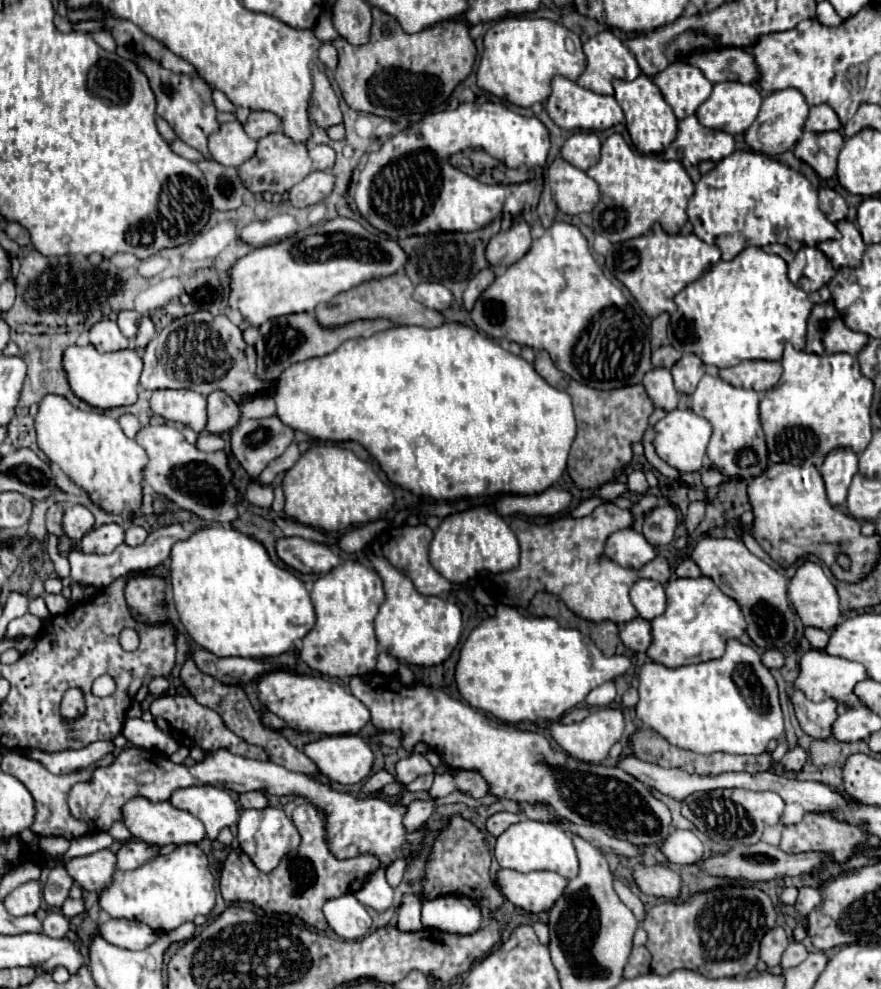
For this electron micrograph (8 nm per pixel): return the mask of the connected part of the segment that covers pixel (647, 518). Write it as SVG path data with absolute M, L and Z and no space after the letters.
M662 505L662 507L654 507L650 513L644 515L642 533L656 547L668 545L670 541L674 541L676 525L678 525L676 507L674 505Z

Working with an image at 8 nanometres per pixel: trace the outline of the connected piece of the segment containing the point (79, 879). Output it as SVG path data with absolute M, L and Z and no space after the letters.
M104 849L94 855L74 857L68 863L68 873L86 891L100 893L112 885L112 877L116 873L116 855L110 849Z

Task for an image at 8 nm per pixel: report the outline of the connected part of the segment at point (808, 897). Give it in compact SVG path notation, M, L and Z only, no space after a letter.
M802 887L798 891L798 899L796 899L794 907L800 915L808 915L820 901L822 901L822 897L820 897L820 891L816 887Z

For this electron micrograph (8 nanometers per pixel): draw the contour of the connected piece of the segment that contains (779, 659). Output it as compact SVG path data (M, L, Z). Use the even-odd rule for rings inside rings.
M768 649L762 653L762 663L768 669L780 669L780 667L784 667L784 655L778 649Z

